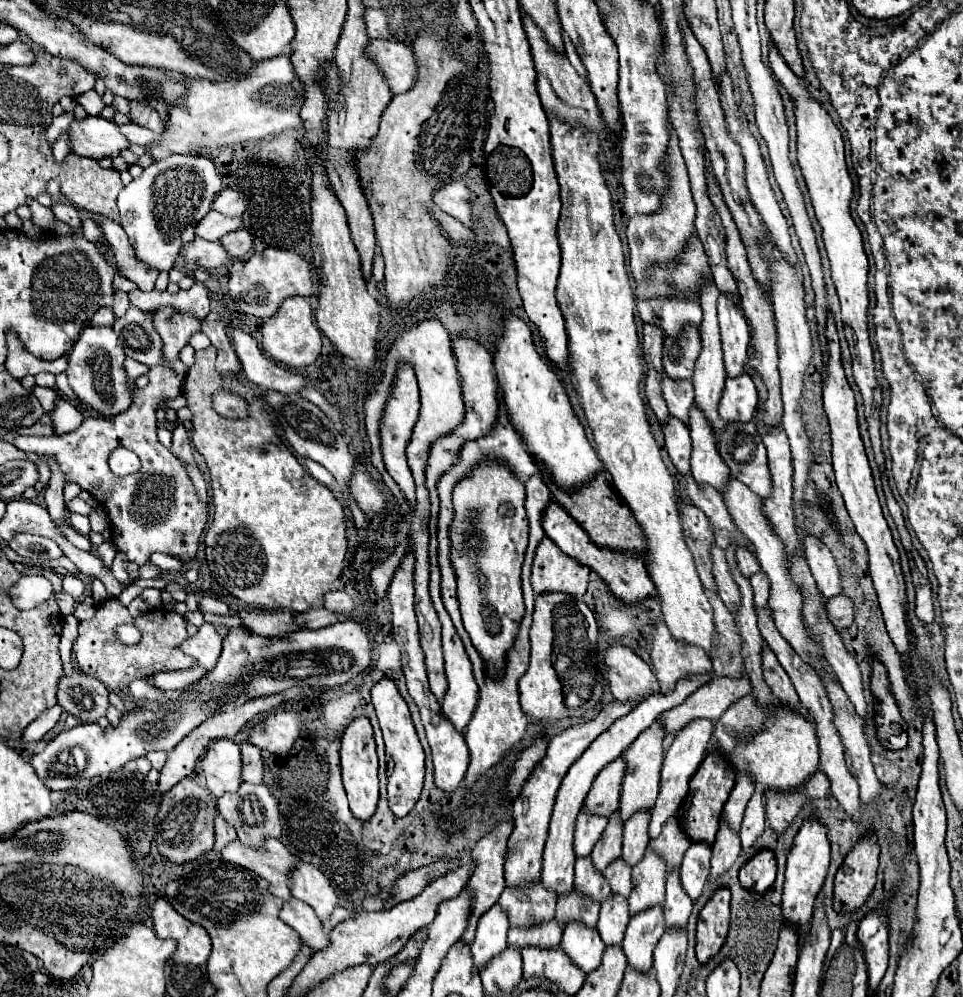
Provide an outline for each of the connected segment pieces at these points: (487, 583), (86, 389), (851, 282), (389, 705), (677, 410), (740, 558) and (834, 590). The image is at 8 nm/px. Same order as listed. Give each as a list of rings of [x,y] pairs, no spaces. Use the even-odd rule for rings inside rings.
[[[481,459],[453,487],[453,521],[449,525],[451,565],[457,577],[457,599],[463,625],[485,659],[489,673],[503,671],[507,649],[513,645],[523,619],[523,595],[519,585],[521,563],[527,549],[523,481],[495,459]]]
[[[87,325],[77,343],[73,345],[69,353],[69,369],[67,377],[69,383],[75,391],[75,395],[93,411],[103,413],[103,415],[117,415],[123,409],[131,405],[133,391],[125,385],[125,369],[123,369],[125,353],[123,347],[119,345],[119,339],[115,337],[113,329],[107,325]]]
[[[769,45],[769,65],[777,77],[777,81],[791,93],[795,101],[795,117],[797,117],[797,159],[799,167],[803,171],[811,203],[815,209],[815,217],[819,225],[823,227],[823,241],[825,249],[831,261],[831,277],[841,301],[841,313],[843,313],[843,325],[845,325],[845,337],[851,349],[851,359],[853,359],[853,379],[855,385],[859,387],[865,403],[865,417],[869,425],[869,435],[873,443],[873,453],[875,461],[881,463],[883,467],[883,453],[881,453],[881,437],[879,437],[879,407],[881,407],[881,387],[875,379],[875,365],[873,365],[873,349],[869,341],[869,331],[867,331],[867,307],[869,307],[869,295],[867,295],[867,255],[863,251],[863,239],[861,231],[857,229],[849,201],[853,195],[853,181],[849,177],[847,165],[845,165],[845,153],[843,153],[843,139],[841,131],[829,117],[827,109],[813,101],[805,87],[803,79],[795,77],[791,69],[787,69],[783,57],[779,57],[779,51]]]
[[[381,679],[371,689],[371,701],[377,711],[377,719],[381,723],[383,739],[385,739],[385,753],[387,753],[387,793],[389,793],[389,807],[397,817],[405,817],[417,803],[423,777],[425,777],[425,755],[419,743],[417,731],[413,727],[409,707],[401,697],[393,679]]]
[[[667,373],[661,375],[661,389],[663,389],[663,399],[667,403],[667,409],[673,417],[681,419],[687,423],[689,417],[689,407],[693,405],[693,385],[689,379],[671,379]]]
[[[739,547],[735,555],[737,555],[737,565],[739,565],[739,571],[741,571],[745,577],[751,577],[753,573],[757,573],[757,571],[761,569],[761,567],[759,567],[757,557],[755,557],[749,549]]]
[[[813,535],[803,537],[803,551],[805,561],[811,567],[813,579],[817,581],[817,589],[825,599],[831,599],[841,593],[841,579],[839,569],[835,565],[835,559],[831,551]]]

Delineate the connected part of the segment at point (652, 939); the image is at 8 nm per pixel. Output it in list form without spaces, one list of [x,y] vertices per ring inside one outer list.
[[[655,905],[641,913],[635,913],[627,925],[621,943],[629,965],[639,971],[649,971],[653,965],[653,949],[663,933],[665,933],[663,907]]]

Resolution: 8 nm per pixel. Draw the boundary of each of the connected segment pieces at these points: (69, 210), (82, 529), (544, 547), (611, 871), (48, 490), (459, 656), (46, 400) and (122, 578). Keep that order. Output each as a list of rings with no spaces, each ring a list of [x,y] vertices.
[[[55,203],[51,209],[53,209],[57,221],[63,221],[65,225],[71,227],[73,235],[81,233],[81,219],[79,219],[79,213],[77,213],[77,209],[73,205],[69,205],[69,203]]]
[[[71,515],[71,527],[75,531],[79,531],[81,535],[89,535],[89,531],[91,531],[89,519],[85,515]]]
[[[545,537],[535,553],[531,583],[535,593],[565,591],[573,597],[583,597],[587,589],[589,567],[565,555],[549,537]]]
[[[621,857],[605,869],[605,877],[607,877],[613,893],[629,897],[629,893],[631,893],[631,867]]]
[[[45,455],[45,461],[51,469],[51,479],[45,487],[45,503],[47,503],[47,511],[51,515],[51,519],[57,523],[57,527],[61,527],[61,523],[67,519],[65,513],[69,513],[63,505],[63,485],[65,485],[65,475],[59,469],[59,463],[53,455]]]
[[[431,555],[429,557],[429,595],[431,595],[431,601],[433,601],[433,607],[439,615],[439,621],[443,625],[443,653],[445,653],[445,673],[447,673],[447,681],[449,681],[449,687],[447,687],[447,695],[441,703],[441,709],[445,713],[445,717],[455,725],[455,729],[463,731],[471,719],[471,715],[475,713],[477,709],[477,699],[479,699],[479,689],[477,689],[477,683],[475,683],[475,677],[473,677],[473,669],[471,669],[471,661],[465,653],[465,647],[453,627],[453,621],[449,617],[449,613],[445,611],[443,607],[443,601],[439,597],[439,567],[437,567],[437,559]]]
[[[35,387],[35,389],[33,389],[33,393],[35,393],[35,397],[41,401],[41,405],[43,405],[43,409],[45,409],[47,413],[51,413],[51,411],[55,409],[55,403],[59,401],[59,395],[57,395],[57,391],[55,391],[55,389]]]
[[[117,553],[115,561],[113,561],[113,565],[111,565],[111,571],[113,571],[115,579],[117,579],[117,581],[123,585],[123,589],[125,589],[125,587],[129,587],[129,575],[127,575],[127,559],[125,559],[121,553]]]

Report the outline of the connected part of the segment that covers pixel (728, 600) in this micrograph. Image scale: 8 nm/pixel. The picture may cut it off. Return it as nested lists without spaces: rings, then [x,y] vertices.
[[[717,545],[711,547],[711,559],[713,559],[713,577],[715,577],[715,585],[717,585],[717,593],[721,597],[721,601],[727,605],[729,611],[737,613],[739,609],[739,587],[735,585],[727,559],[725,559],[725,551],[719,549]]]

